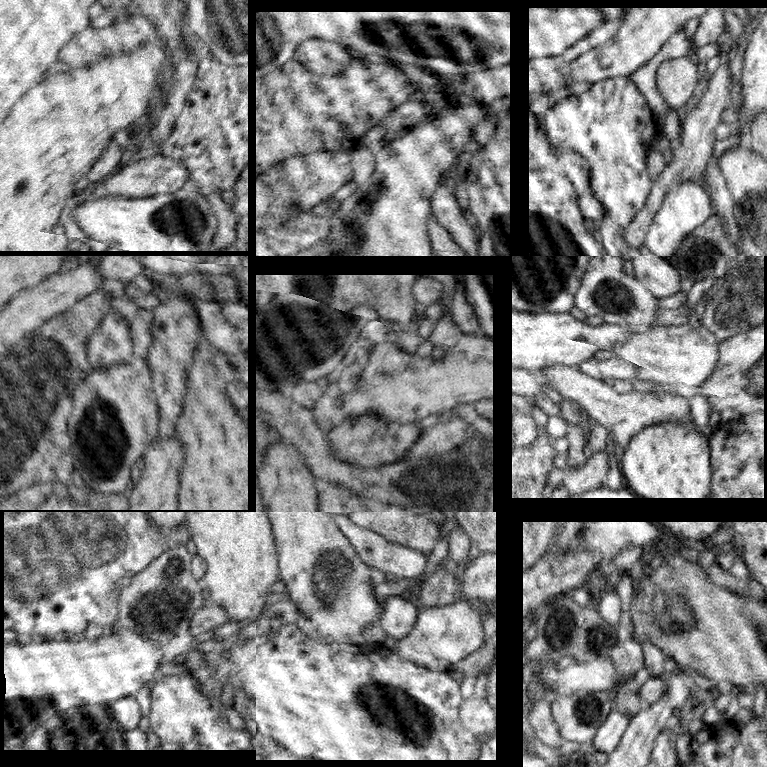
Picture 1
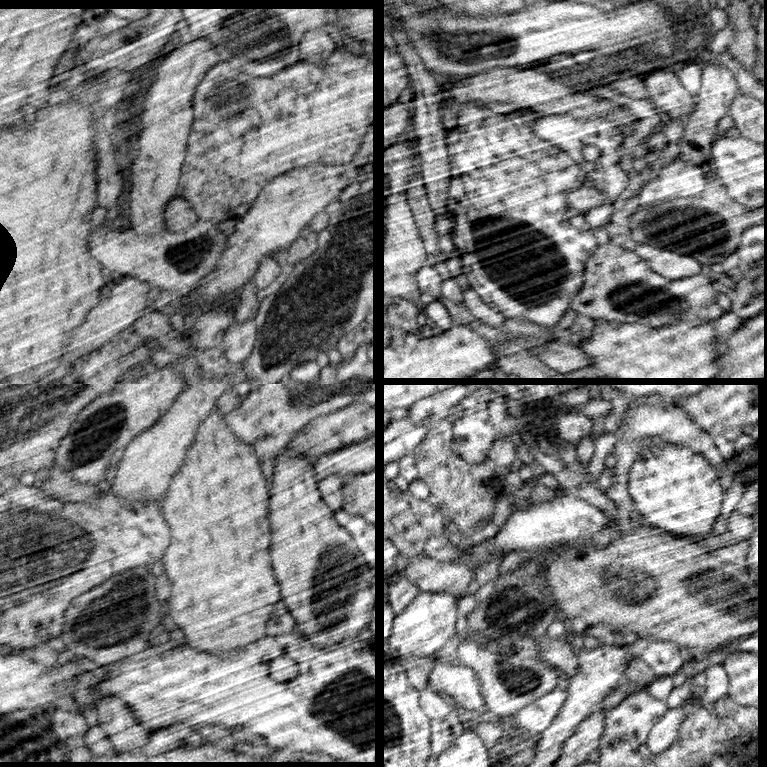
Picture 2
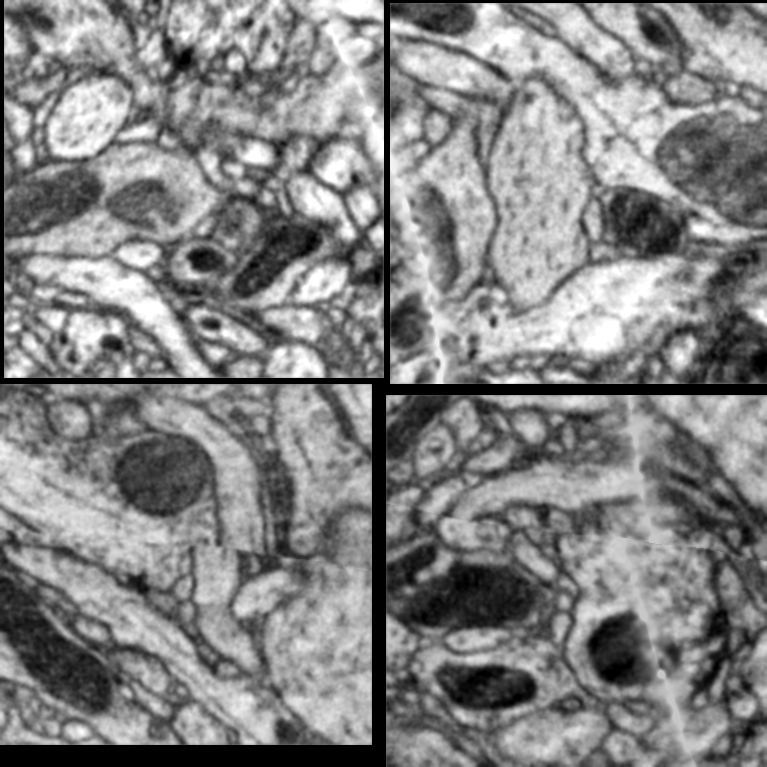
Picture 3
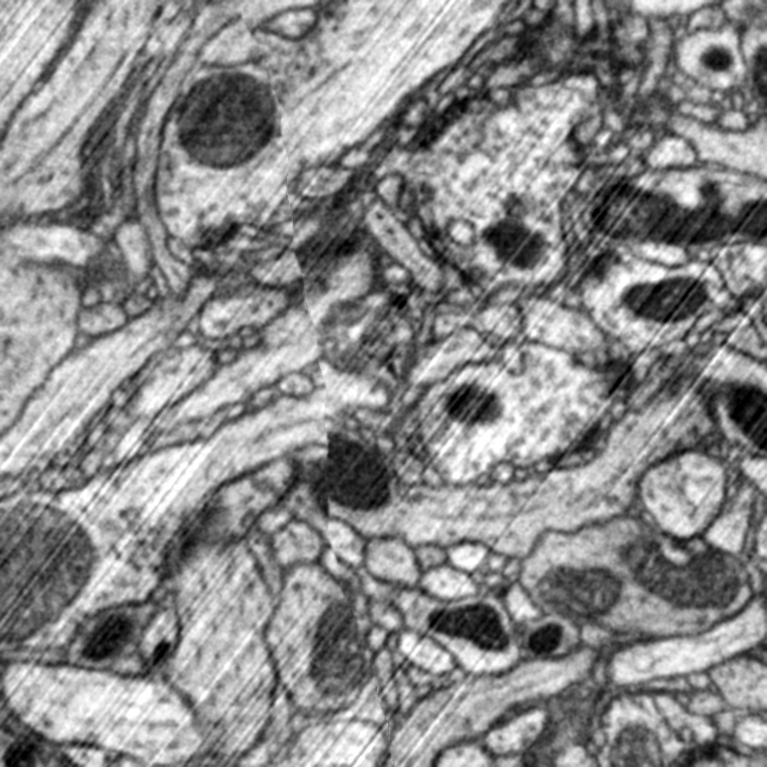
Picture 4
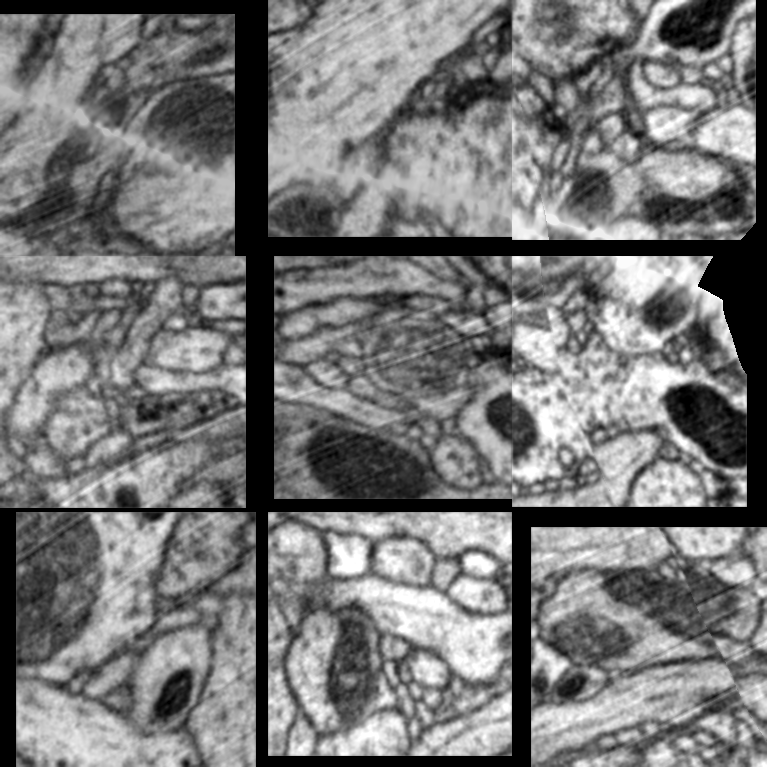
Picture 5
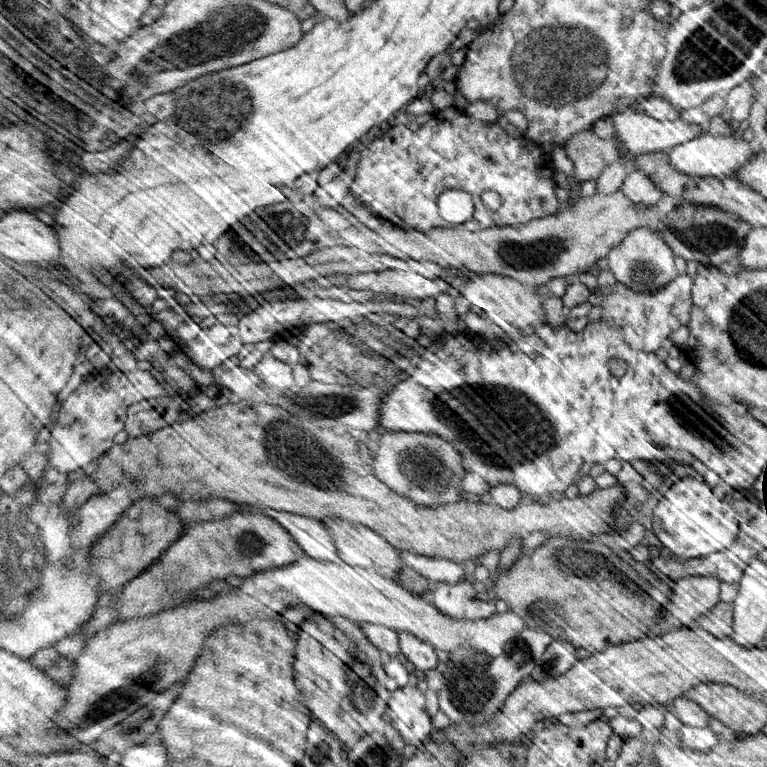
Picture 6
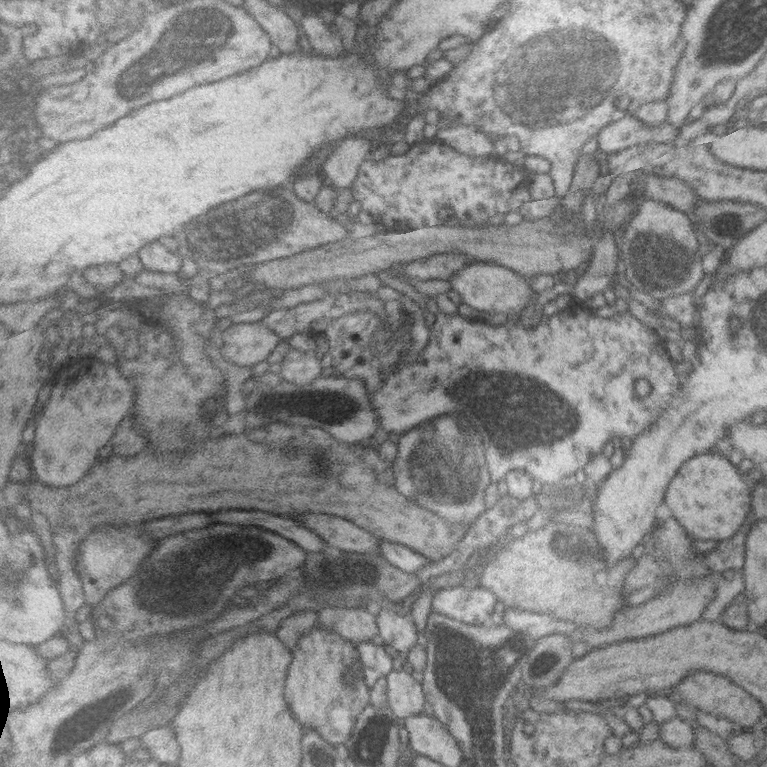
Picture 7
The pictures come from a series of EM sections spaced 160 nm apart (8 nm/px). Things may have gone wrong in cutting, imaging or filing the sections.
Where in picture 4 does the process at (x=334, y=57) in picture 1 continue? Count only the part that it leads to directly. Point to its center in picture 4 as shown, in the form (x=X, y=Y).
(x=294, y=23)

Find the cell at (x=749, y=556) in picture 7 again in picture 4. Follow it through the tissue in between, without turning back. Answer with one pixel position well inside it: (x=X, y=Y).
(x=643, y=660)

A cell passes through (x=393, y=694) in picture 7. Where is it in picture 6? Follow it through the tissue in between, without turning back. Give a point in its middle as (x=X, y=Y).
(x=409, y=712)

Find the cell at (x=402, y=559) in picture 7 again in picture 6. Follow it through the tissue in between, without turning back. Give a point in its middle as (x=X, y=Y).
(x=443, y=570)

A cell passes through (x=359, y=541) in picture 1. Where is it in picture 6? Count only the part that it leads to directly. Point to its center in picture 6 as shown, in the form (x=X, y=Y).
(x=317, y=541)

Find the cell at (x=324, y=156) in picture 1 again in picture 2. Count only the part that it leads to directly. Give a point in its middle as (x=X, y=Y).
(x=286, y=207)

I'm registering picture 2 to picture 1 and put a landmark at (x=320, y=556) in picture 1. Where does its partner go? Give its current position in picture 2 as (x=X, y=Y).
(x=324, y=549)

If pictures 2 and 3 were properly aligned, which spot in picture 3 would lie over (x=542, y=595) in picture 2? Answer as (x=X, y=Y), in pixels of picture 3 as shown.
(x=198, y=206)

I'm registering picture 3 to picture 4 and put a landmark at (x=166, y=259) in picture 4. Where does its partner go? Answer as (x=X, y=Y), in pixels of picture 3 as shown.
(x=196, y=607)

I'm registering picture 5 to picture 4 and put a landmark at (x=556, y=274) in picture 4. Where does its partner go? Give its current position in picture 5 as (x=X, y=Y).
(x=557, y=289)

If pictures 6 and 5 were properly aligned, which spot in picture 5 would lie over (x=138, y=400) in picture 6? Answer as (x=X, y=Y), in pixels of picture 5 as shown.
(x=120, y=395)

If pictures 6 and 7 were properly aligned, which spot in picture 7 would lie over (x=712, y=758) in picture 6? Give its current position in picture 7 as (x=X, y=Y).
(x=718, y=753)

